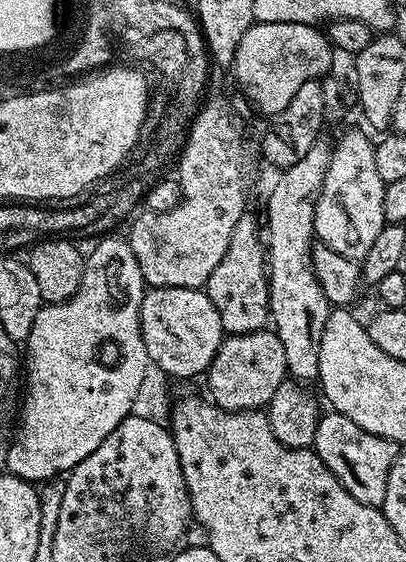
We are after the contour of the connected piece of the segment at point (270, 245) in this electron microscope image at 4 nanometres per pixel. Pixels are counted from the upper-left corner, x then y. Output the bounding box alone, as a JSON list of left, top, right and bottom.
[265,143,332,383]

